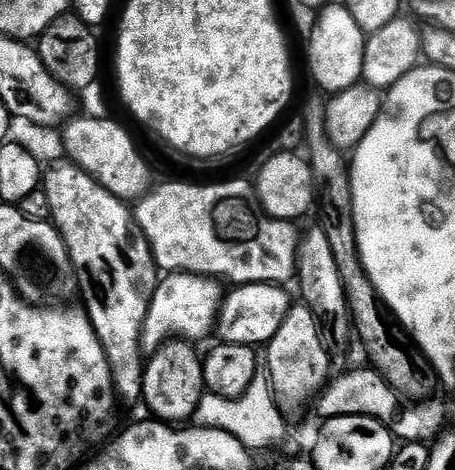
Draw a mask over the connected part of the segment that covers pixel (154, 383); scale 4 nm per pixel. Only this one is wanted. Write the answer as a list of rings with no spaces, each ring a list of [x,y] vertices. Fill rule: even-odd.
[[[173,339],[165,343],[157,354],[152,356],[143,375],[143,398],[144,404],[154,412],[158,420],[168,423],[188,422],[197,411],[205,394],[203,384],[204,358],[185,339]]]

